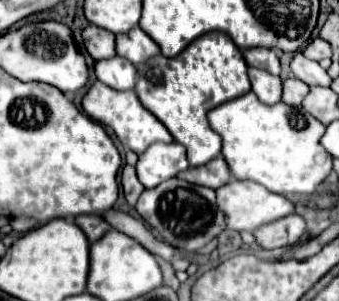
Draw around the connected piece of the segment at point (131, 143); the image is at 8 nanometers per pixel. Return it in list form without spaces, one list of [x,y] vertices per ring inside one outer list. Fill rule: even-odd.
[[[94,82],[88,88],[86,96],[82,98],[82,108],[96,122],[100,122],[104,126],[110,126],[114,130],[114,134],[118,136],[118,140],[126,148],[134,150],[136,154],[142,154],[154,142],[172,142],[174,140],[170,136],[170,132],[166,130],[166,126],[140,104],[140,100],[138,100],[138,96],[136,96],[134,90],[120,92],[120,90],[114,90],[110,86],[102,84],[102,82]]]

